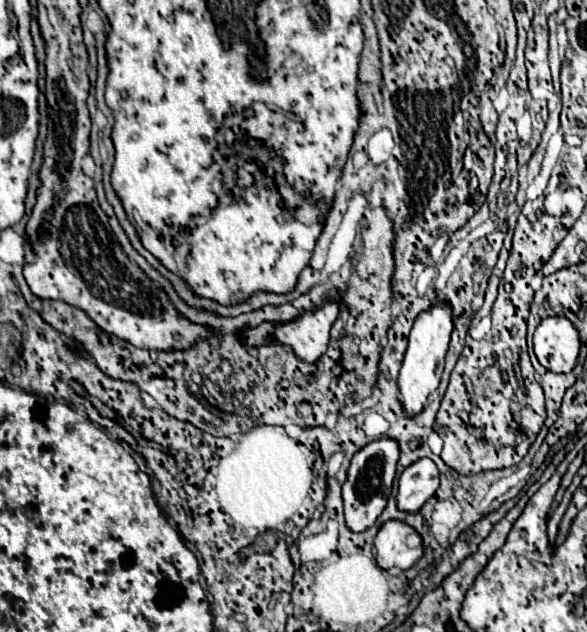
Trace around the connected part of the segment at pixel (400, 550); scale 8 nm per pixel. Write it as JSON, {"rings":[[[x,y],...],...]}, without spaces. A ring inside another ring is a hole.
{"rings":[[[385,521],[375,535],[375,559],[381,569],[409,569],[423,555],[421,535],[405,521]]]}

